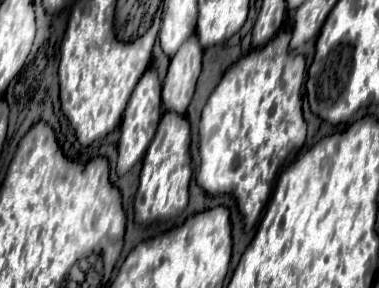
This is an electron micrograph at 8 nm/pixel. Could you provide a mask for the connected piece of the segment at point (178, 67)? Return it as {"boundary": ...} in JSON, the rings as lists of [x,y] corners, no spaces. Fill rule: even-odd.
{"boundary":[[[192,34],[178,52],[170,58],[168,74],[162,86],[162,104],[166,110],[184,114],[192,94],[196,80],[202,68],[202,46],[198,38]]]}

